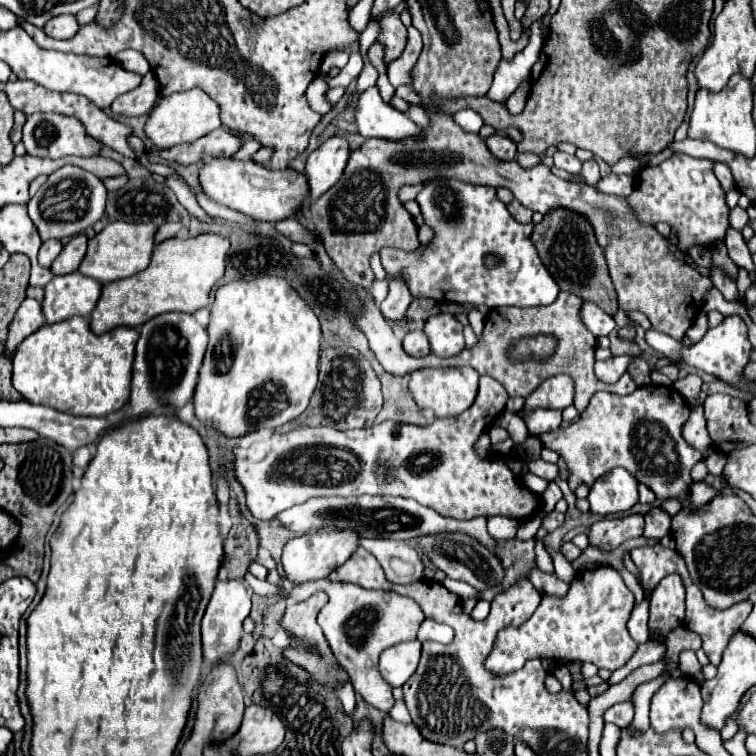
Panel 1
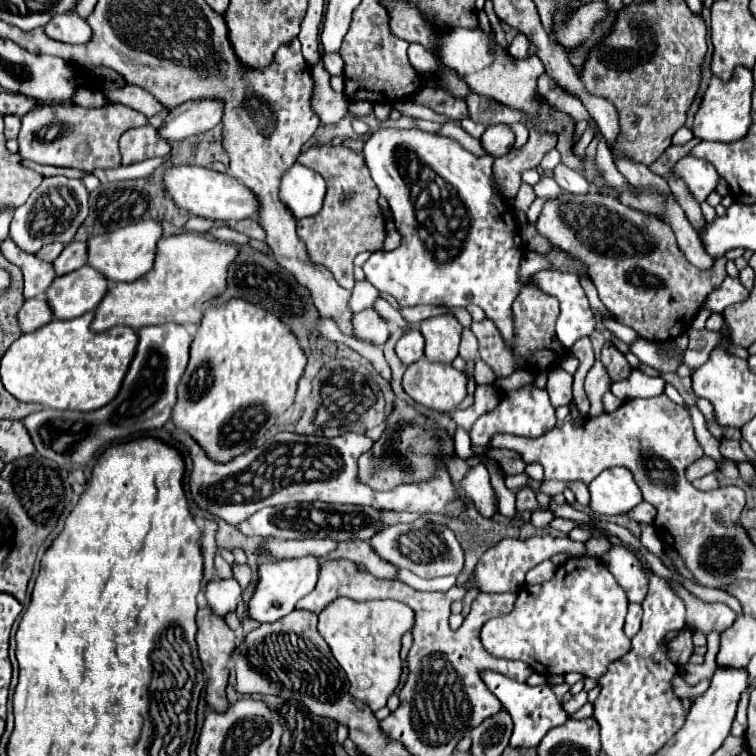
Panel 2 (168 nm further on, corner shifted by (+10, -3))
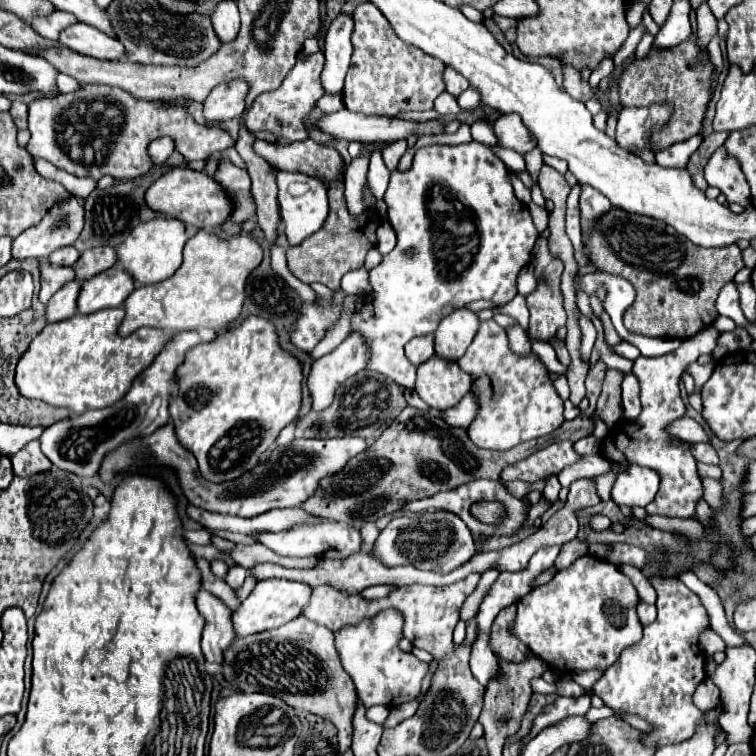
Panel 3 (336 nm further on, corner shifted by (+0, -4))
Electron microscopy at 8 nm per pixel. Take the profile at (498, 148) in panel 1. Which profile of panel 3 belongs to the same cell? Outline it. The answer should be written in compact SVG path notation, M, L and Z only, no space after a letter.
M502 114L494 122L494 132L500 148L510 148L518 154L526 154L536 146L536 138L530 134L530 130L526 130L518 114Z

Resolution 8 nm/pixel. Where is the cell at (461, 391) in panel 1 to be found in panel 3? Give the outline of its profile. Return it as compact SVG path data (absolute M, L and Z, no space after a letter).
M434 356L418 366L416 392L428 406L436 410L448 410L456 406L470 388L472 376L456 362Z

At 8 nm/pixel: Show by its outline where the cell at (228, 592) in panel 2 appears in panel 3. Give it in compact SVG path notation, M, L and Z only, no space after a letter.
M236 566L236 568L230 568L228 570L228 574L226 574L226 582L228 582L228 586L234 590L234 592L238 592L240 588L242 588L242 584L244 584L244 578L246 578L246 570L242 568L242 566Z

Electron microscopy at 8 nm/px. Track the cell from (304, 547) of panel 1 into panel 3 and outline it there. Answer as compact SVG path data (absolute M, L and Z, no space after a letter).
M286 578L260 580L254 586L254 590L250 592L250 596L232 614L236 634L238 636L248 636L248 634L256 634L256 632L278 628L278 626L294 620L296 616L302 614L302 610L310 602L310 594L312 594L312 588L308 584L304 584L304 582L294 582L294 580L286 580Z

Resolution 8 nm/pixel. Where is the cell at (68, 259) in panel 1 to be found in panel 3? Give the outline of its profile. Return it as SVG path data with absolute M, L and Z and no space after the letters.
M98 246L98 248L90 248L86 252L80 254L78 262L74 264L76 270L76 278L78 280L86 280L90 276L96 276L102 270L108 270L116 264L114 258L114 248L110 246Z

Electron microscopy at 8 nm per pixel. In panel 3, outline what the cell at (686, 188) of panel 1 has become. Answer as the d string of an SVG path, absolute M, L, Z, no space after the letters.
M718 148L708 164L704 166L704 178L710 186L716 186L720 192L724 192L729 204L736 203L747 208L750 206L750 187L738 162L734 158L728 158L726 150Z

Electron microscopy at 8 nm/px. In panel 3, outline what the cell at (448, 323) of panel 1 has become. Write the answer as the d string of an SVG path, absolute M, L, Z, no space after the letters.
M454 310L442 322L438 324L434 336L436 336L436 356L444 360L460 360L470 342L474 340L474 334L478 330L478 318L470 310Z

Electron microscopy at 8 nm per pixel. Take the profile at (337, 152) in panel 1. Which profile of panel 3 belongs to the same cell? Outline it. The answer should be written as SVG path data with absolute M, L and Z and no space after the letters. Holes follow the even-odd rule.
M280 170L276 174L276 182L278 182L280 214L282 214L282 220L284 220L284 226L286 226L288 242L290 244L298 244L306 236L314 234L322 226L322 222L326 220L326 214L328 214L326 186L318 178L312 178L312 176L306 176L306 174L298 174L298 172L284 172L284 170ZM294 186L306 186L308 190L302 192L302 194L296 194Z

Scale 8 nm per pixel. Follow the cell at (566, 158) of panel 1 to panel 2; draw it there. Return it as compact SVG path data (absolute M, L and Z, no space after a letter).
M562 163L554 169L554 181L566 193L592 193L594 191L594 187L590 187L590 183L580 173L576 173L574 169L570 169L570 167L562 165Z

